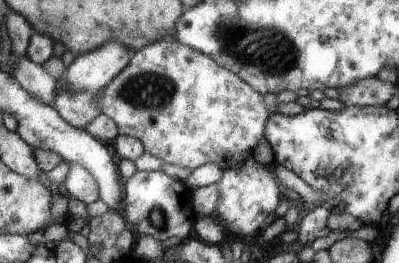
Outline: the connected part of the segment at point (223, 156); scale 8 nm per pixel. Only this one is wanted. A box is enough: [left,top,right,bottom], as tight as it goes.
[102,40,270,171]

